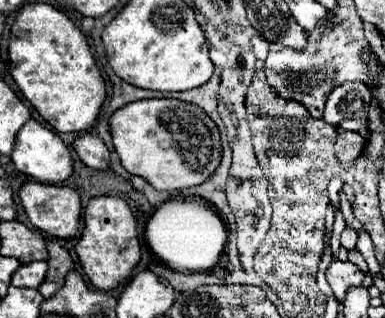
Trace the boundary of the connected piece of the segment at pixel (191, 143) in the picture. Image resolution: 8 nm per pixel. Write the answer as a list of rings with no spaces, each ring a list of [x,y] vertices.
[[[144,99],[128,103],[110,117],[110,127],[124,169],[144,177],[160,191],[202,185],[222,161],[222,141],[216,123],[192,103],[178,99]]]

